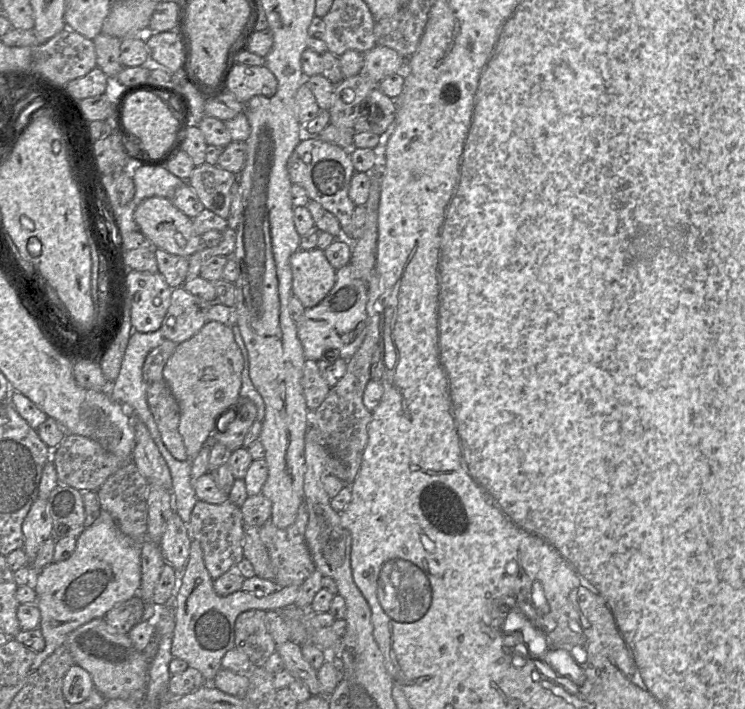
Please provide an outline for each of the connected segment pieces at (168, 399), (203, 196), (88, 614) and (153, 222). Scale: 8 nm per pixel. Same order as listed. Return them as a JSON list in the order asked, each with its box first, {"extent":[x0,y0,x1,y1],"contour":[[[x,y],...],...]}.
[{"extent":[142,339,188,461],"contour":[[[165,339],[159,346],[150,351],[142,367],[142,379],[146,389],[147,403],[157,424],[163,443],[175,459],[186,461],[188,460],[188,455],[183,438],[179,433],[180,407],[163,376],[163,369],[177,345],[177,343]]]},{"extent":[187,162,238,219],"contour":[[[205,162],[194,167],[187,183],[205,209],[227,219],[231,205],[231,187],[237,178],[238,175]]]},{"extent":[29,510,142,674],"contour":[[[101,510],[97,520],[77,537],[77,545],[70,558],[52,562],[34,572],[32,585],[41,613],[39,629],[45,640],[45,648],[36,654],[29,674],[64,644],[73,630],[95,618],[104,617],[114,606],[138,595],[141,552],[142,542],[124,534],[112,516]]]},{"extent":[134,196,202,257],"contour":[[[153,196],[144,199],[134,211],[134,221],[155,249],[190,257],[202,247],[201,235],[195,232],[191,218],[175,207],[169,198]]]}]

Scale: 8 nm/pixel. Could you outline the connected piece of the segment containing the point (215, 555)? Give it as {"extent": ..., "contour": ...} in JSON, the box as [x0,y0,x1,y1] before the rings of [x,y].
{"extent":[187,500,244,580],"contour":[[[198,500],[193,507],[187,527],[191,534],[191,539],[199,541],[201,545],[205,567],[213,580],[244,559],[243,516],[240,508],[232,502],[226,501],[222,504],[210,504]]]}

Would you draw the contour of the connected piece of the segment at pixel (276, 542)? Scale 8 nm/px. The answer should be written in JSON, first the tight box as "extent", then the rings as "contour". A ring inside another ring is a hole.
{"extent":[260,500,315,588],"contour":[[[305,500],[298,509],[295,522],[285,529],[276,527],[271,520],[267,520],[260,528],[260,539],[268,551],[272,569],[275,574],[274,582],[279,588],[300,586],[315,571],[309,549],[305,541],[305,531],[308,523],[308,510]]]}

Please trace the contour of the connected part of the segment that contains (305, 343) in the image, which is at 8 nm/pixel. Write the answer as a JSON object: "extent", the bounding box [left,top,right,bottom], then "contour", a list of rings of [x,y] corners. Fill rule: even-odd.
{"extent":[296,263,368,361],"contour":[[[349,263],[336,271],[336,282],[326,297],[312,308],[305,308],[296,323],[298,338],[304,356],[308,360],[320,361],[337,355],[350,359],[360,347],[366,334],[368,289],[365,281],[357,277],[357,271]]]}

